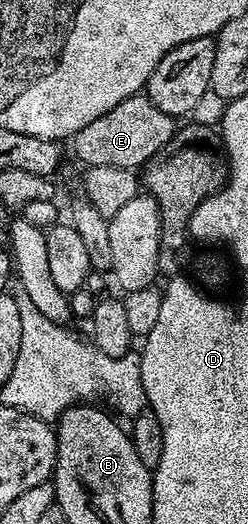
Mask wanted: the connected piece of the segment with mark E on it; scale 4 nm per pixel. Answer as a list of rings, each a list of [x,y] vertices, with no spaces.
[[[147,94],[131,95],[126,97],[126,101],[114,105],[110,113],[102,113],[98,121],[90,121],[90,125],[78,129],[78,133],[71,136],[70,144],[85,168],[114,165],[140,169],[178,130],[177,124],[172,123],[175,123],[173,116],[162,113],[158,105],[149,101]]]

